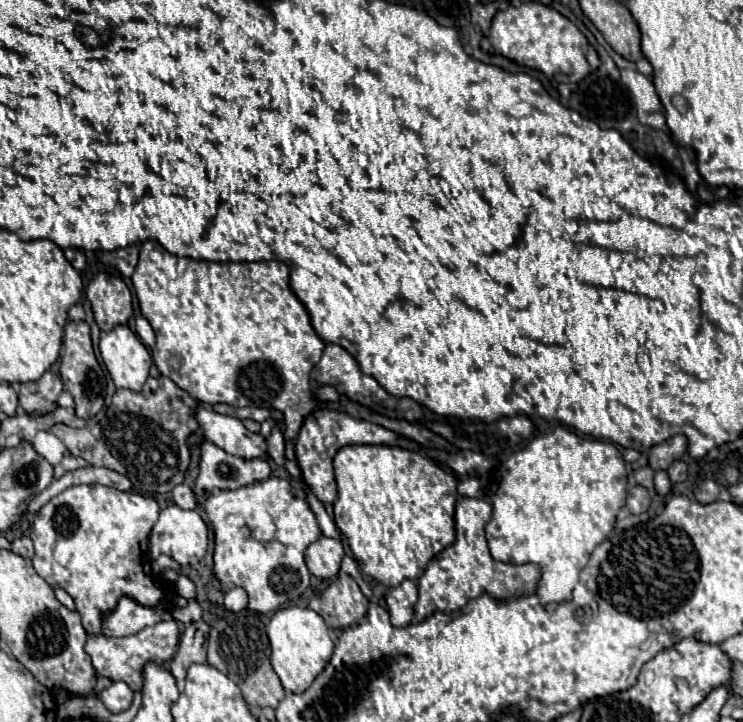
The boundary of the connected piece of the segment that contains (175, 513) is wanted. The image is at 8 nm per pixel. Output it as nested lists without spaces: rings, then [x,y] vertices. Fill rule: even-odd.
[[[169,504],[165,510],[161,510],[161,516],[157,520],[157,524],[153,526],[151,534],[149,534],[149,552],[153,556],[157,554],[167,554],[171,556],[179,566],[189,566],[193,562],[199,562],[205,552],[207,552],[207,524],[203,522],[203,518],[195,512],[195,510],[183,510],[175,504]]]

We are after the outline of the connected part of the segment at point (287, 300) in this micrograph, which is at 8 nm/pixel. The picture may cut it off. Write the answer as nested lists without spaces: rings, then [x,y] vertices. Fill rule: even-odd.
[[[147,240],[141,246],[139,262],[137,262],[135,272],[131,276],[131,282],[133,282],[135,294],[139,298],[141,314],[149,320],[149,324],[155,330],[155,336],[157,336],[157,344],[151,350],[151,354],[153,354],[153,362],[157,364],[161,375],[171,378],[181,390],[185,390],[195,400],[207,402],[211,406],[213,404],[219,404],[219,402],[225,402],[225,404],[231,404],[231,406],[255,406],[255,408],[279,410],[285,416],[285,440],[293,440],[297,436],[297,430],[301,428],[303,418],[307,414],[311,414],[315,410],[315,406],[317,406],[317,400],[315,400],[315,396],[311,392],[309,376],[311,376],[313,366],[319,362],[319,358],[323,354],[325,342],[315,334],[305,306],[291,292],[291,288],[289,288],[289,266],[285,262],[271,260],[271,262],[225,262],[225,264],[219,264],[219,262],[207,262],[207,260],[191,260],[191,258],[179,258],[175,254],[169,254],[159,242]],[[172,356],[179,356],[180,358],[180,364],[177,370],[170,366]]]

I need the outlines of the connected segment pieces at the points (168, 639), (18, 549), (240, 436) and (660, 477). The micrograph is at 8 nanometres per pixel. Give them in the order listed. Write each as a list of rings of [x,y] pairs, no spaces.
[[[169,620],[169,622],[157,622],[155,626],[147,626],[141,632],[127,638],[107,638],[103,634],[89,634],[85,652],[91,656],[97,676],[105,676],[113,682],[121,680],[127,686],[131,686],[131,690],[141,690],[145,664],[155,662],[161,666],[169,662],[177,650],[177,644],[179,644],[179,628],[175,620]]]
[[[17,538],[13,540],[13,552],[15,554],[21,554],[23,558],[31,558],[35,552],[33,552],[33,542],[29,538]]]
[[[197,408],[197,420],[205,432],[205,436],[225,450],[227,454],[251,460],[251,458],[267,458],[267,440],[261,434],[249,432],[239,418],[223,416],[213,410]]]
[[[663,470],[655,472],[655,492],[659,496],[667,496],[669,490],[671,490],[671,482],[667,478],[667,472],[663,472]]]

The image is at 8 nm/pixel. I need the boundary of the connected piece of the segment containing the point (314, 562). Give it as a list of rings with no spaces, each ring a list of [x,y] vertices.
[[[323,534],[317,542],[309,544],[305,550],[307,568],[317,578],[333,578],[339,572],[341,558],[343,558],[341,540],[327,538]]]

